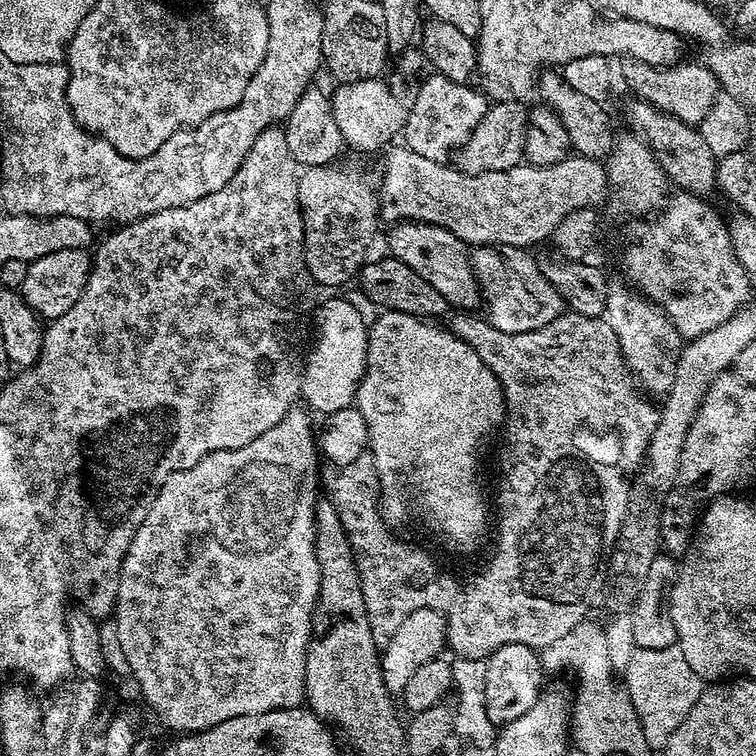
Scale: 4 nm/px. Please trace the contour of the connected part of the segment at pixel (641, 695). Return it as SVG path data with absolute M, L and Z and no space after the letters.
M678 646L662 650L636 648L622 674L622 684L638 714L644 742L648 746L662 746L668 741L706 687L705 681L690 670L690 662L686 662L686 654L682 654Z

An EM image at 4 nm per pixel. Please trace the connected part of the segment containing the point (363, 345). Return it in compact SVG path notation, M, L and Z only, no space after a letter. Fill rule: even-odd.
M332 300L321 310L320 333L316 336L312 353L307 353L302 385L303 403L313 413L337 412L355 401L356 389L368 360L368 329L363 314L348 300Z

